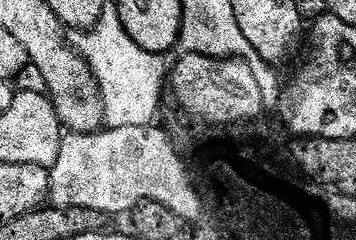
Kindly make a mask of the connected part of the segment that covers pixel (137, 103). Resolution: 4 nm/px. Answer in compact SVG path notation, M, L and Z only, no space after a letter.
M119 34L97 52L98 60L92 61L93 71L101 83L105 98L105 121L109 128L126 128L152 125L161 104L161 91L167 88L167 64L164 55L143 50L130 36Z

